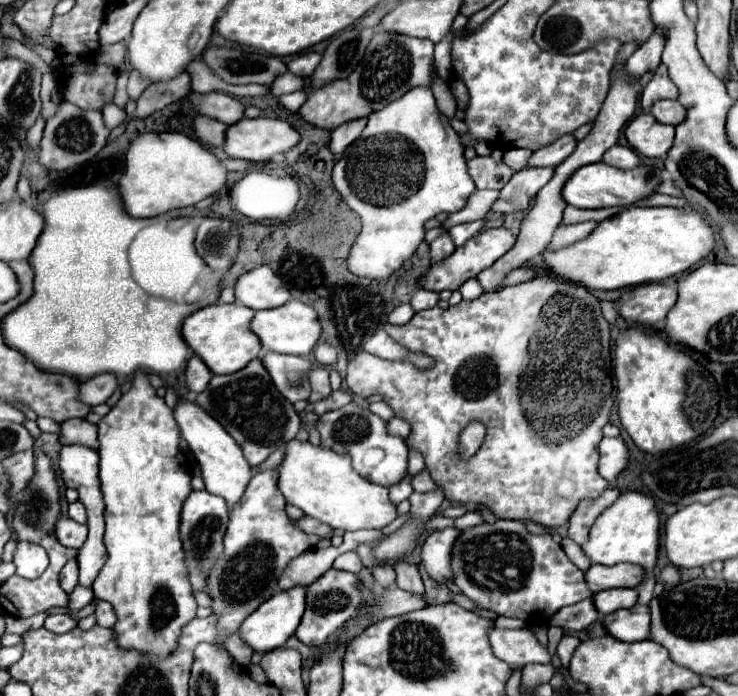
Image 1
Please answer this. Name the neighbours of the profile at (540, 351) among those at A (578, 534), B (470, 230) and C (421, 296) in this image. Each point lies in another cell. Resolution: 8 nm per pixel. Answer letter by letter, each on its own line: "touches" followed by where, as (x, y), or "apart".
A: touches (586, 499)
B: apart
C: touches (427, 308)

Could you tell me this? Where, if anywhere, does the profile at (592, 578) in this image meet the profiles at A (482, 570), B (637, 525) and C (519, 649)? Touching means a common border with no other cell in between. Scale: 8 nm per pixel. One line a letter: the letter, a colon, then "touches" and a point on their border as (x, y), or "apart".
A: touches (587, 584)
B: touches (624, 562)
C: apart

